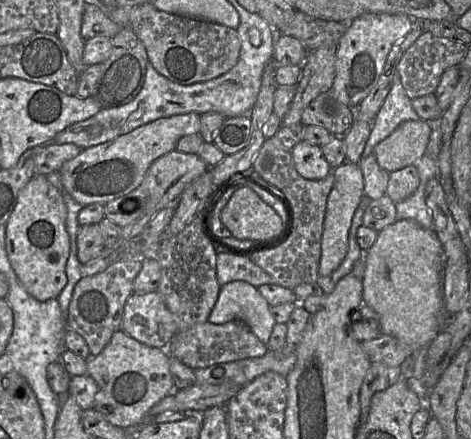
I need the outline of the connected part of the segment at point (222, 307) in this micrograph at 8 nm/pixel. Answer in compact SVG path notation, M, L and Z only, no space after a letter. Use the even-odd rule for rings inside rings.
M235 280L221 286L218 299L208 317L208 322L223 324L234 319L241 320L250 327L260 341L267 344L276 324L270 308L271 306L257 287L243 280Z

